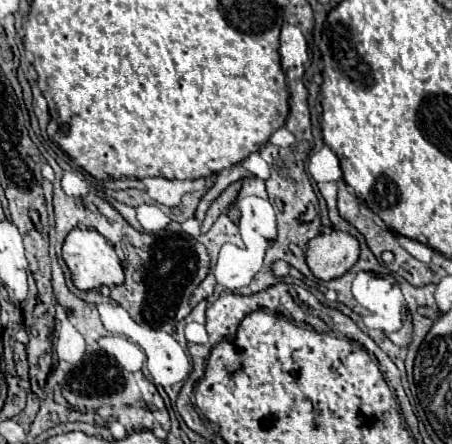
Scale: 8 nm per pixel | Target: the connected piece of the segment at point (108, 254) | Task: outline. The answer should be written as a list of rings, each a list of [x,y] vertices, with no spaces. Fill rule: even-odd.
[[[75,227],[63,243],[63,261],[73,273],[73,283],[79,289],[101,289],[103,285],[121,285],[125,281],[123,277],[123,265],[111,247],[111,243],[97,233],[95,229],[79,229]]]

